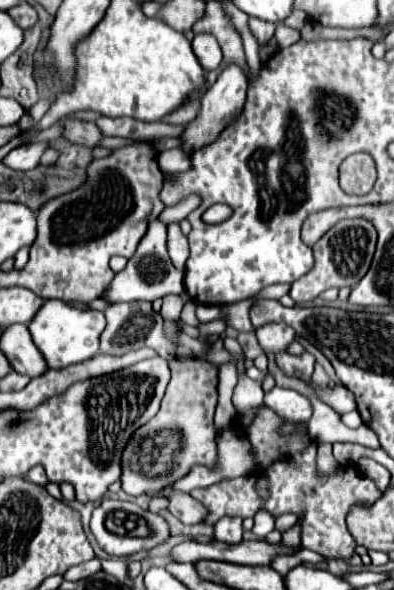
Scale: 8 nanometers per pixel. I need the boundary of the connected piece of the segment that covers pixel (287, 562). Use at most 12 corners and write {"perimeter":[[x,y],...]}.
{"perimeter":[[298,553],[276,555],[272,567],[288,573],[300,563]]}

